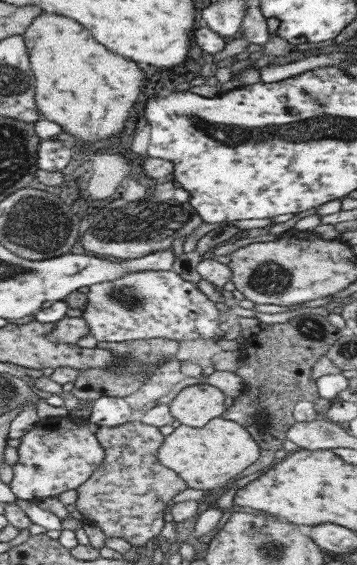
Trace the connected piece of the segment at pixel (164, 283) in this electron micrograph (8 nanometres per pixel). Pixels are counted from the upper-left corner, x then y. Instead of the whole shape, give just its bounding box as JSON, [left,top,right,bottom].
[82,270,228,342]

